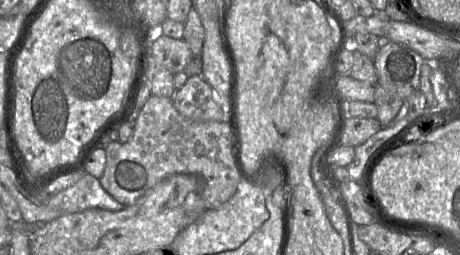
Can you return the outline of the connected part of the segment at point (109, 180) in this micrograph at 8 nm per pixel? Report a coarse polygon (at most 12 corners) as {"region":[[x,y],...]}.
{"region":[[151,95],[100,184],[130,206],[173,174],[202,178],[206,210],[241,181],[227,122]]}

